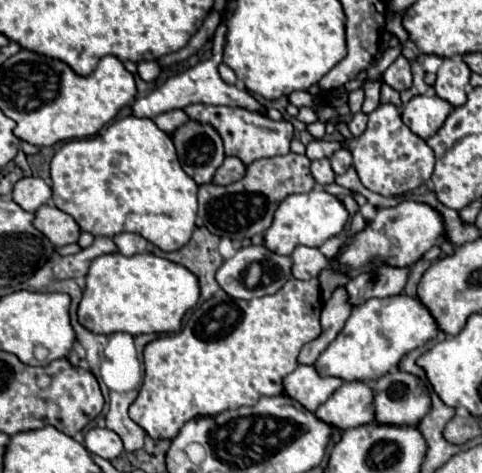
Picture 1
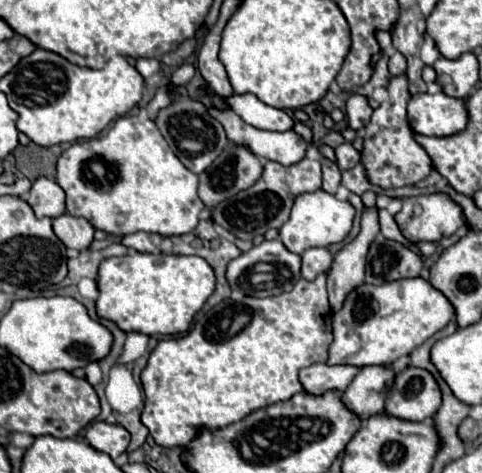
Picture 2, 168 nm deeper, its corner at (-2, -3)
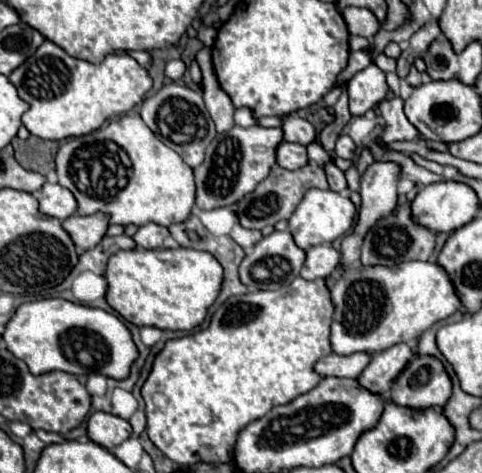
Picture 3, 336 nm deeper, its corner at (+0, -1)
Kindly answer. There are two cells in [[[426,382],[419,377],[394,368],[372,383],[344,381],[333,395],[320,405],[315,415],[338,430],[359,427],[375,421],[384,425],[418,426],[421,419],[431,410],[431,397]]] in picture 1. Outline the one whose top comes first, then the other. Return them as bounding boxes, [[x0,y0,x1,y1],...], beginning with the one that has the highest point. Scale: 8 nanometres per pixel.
[[372,368,431,426],[315,381,375,431]]

